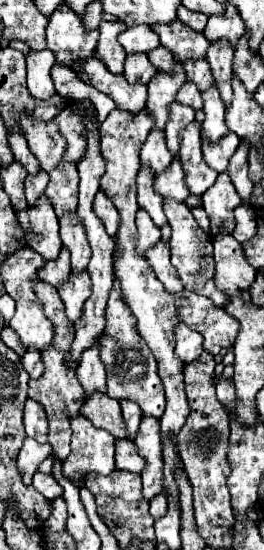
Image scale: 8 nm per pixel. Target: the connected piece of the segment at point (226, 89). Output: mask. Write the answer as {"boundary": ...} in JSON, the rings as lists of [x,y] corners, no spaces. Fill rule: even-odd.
{"boundary":[[[223,42],[223,46],[211,46],[211,50],[207,52],[207,62],[211,66],[215,84],[225,106],[231,104],[231,58],[233,48],[227,46],[227,42]]]}

